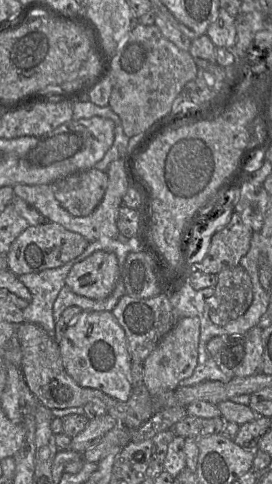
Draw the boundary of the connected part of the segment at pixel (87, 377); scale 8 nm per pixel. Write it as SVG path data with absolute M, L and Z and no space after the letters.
M81 312L68 326L58 345L66 373L79 386L99 390L121 402L128 401L132 392L132 360L125 331L112 312Z

